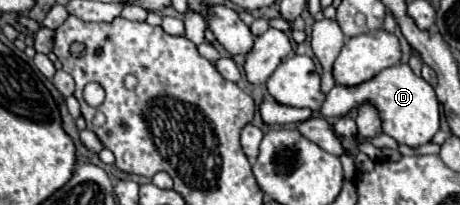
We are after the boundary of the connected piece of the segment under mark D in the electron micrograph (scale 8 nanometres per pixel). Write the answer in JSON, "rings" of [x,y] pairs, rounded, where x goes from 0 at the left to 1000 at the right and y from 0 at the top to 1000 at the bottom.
{"rings":[[[883,307],[839,327],[822,366],[813,366],[804,395],[791,395],[770,424],[726,415],[722,444],[709,463],[709,493],[700,502],[696,551],[704,571],[743,571],[743,561],[757,561],[770,522],[783,522],[783,493],[804,493],[817,522],[830,580],[835,649],[857,668],[874,707],[909,717],[909,707],[935,698],[935,678],[957,620],[957,512],[943,434],[917,376],[900,366]]]}

